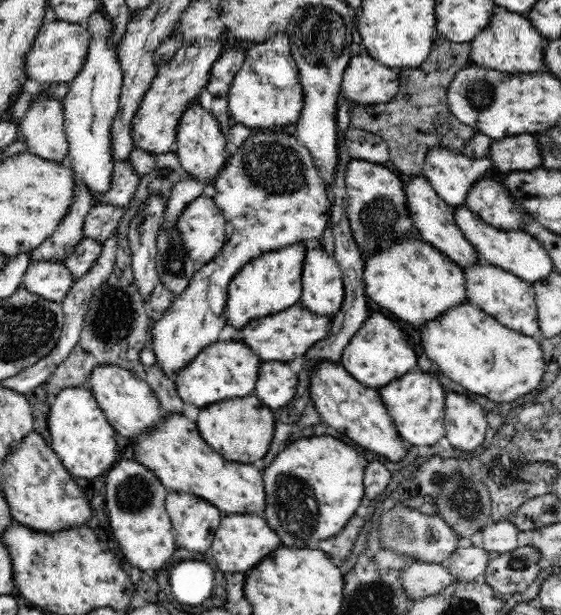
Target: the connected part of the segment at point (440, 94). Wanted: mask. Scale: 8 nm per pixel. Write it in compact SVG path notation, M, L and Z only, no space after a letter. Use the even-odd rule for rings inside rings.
M445 38L434 41L433 52L417 68L401 68L398 92L386 103L355 106L349 114L350 126L379 135L390 150L390 166L396 173L423 176L426 154L437 146L448 146L463 153L467 140L477 133L476 127L463 124L449 110L446 102L448 88L459 70L469 66L470 43L454 43ZM441 40L441 44L437 44Z

